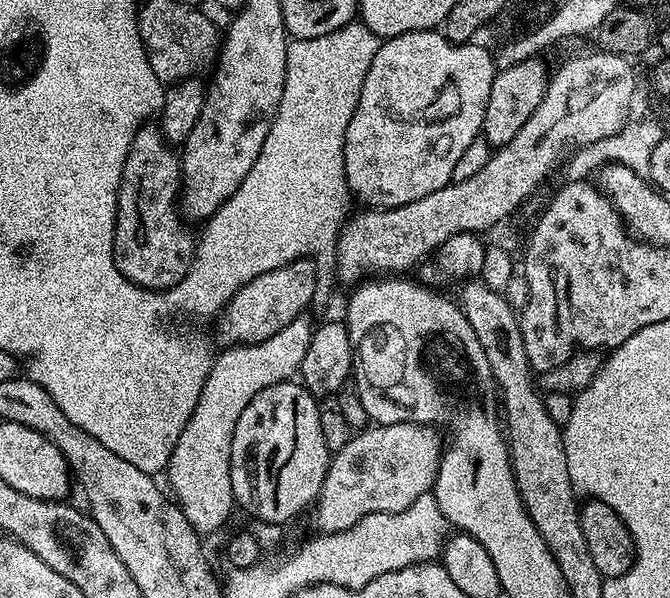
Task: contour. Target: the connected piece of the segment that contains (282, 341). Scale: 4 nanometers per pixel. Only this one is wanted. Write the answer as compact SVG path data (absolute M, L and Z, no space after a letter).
M301 318L290 322L278 330L278 334L257 344L225 347L224 353L213 359L198 404L194 406L194 412L174 446L166 469L167 487L170 492L172 487L171 495L183 511L188 509L188 500L192 500L192 496L228 496L228 488L220 488L220 480L212 480L212 476L224 476L224 484L232 483L230 450L234 426L238 426L242 410L250 406L258 393L275 384L291 381L299 373L302 358L306 358L306 346L310 346L314 331L313 325L308 325L306 321Z

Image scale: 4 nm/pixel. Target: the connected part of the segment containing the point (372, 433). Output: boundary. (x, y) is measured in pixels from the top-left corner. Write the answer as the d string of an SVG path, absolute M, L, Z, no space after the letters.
M376 424L357 431L342 450L338 450L329 459L326 478L316 497L314 511L316 524L321 533L341 532L357 524L360 519L379 512L401 512L419 498L433 491L436 472L440 468L442 440L435 427L426 424Z

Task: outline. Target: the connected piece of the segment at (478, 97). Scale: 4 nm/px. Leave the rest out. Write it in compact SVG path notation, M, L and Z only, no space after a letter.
M435 29L410 31L406 34L391 36L381 43L378 52L374 56L374 61L370 64L370 70L367 71L362 90L359 92L359 100L352 112L351 120L347 124L346 134L344 135L344 173L346 174L348 189L355 197L357 195L362 201L368 203L365 205L369 207L383 210L417 201L418 198L424 198L426 194L434 193L434 191L451 183L458 159L462 158L463 151L481 135L483 129L486 102L489 101L490 88L493 86L493 79L498 71L488 51L490 50L485 45L478 42L452 44L443 36L441 31Z

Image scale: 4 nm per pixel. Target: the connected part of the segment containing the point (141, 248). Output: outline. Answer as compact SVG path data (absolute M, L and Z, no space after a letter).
M141 126L126 154L116 195L114 262L131 284L139 284L145 290L173 288L182 282L194 259L194 236L188 233L189 225L178 211L182 187L180 156L172 152L175 152L173 145L164 139L159 127Z

